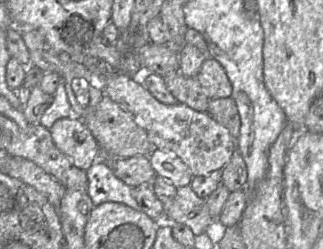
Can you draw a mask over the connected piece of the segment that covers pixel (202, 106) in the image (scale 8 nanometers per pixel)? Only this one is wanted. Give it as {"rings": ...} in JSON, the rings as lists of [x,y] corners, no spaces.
{"rings":[[[180,72],[164,78],[167,89],[178,103],[185,104],[198,112],[207,112],[209,97],[194,77],[186,77]]]}

